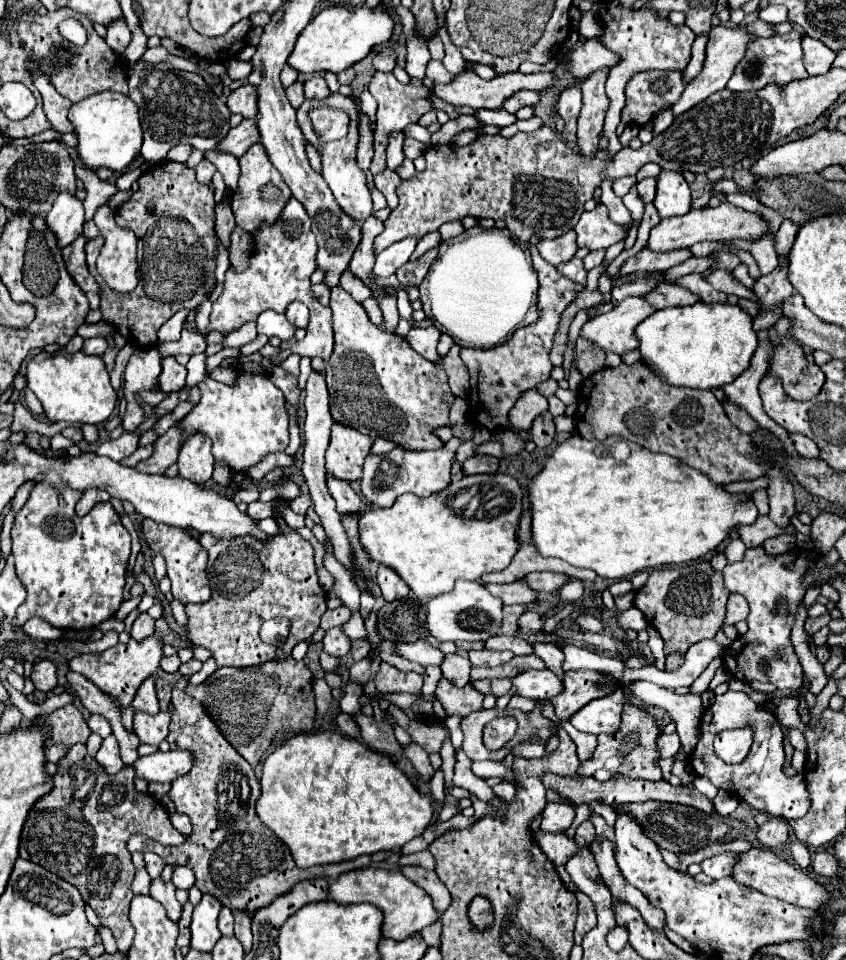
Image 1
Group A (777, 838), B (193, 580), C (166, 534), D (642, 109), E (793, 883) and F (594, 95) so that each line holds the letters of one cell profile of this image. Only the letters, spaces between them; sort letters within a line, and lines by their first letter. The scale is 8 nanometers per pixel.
A
B C
D
E
F

